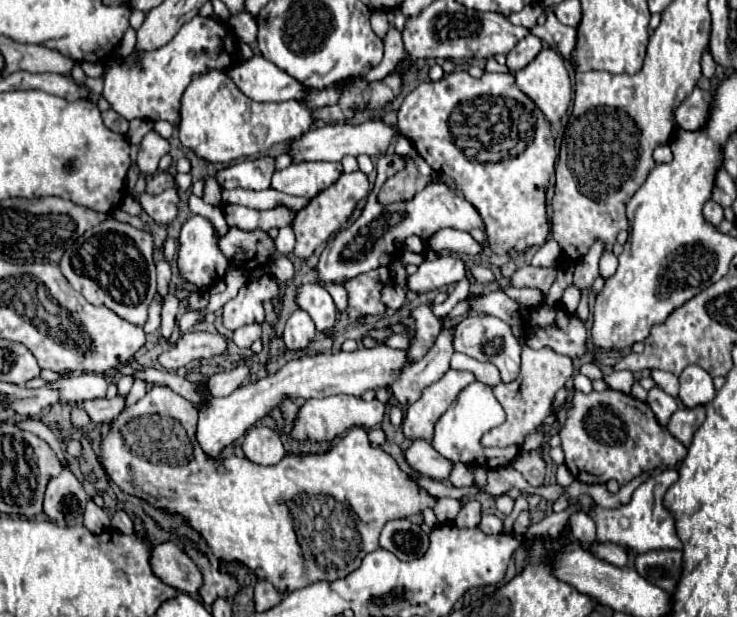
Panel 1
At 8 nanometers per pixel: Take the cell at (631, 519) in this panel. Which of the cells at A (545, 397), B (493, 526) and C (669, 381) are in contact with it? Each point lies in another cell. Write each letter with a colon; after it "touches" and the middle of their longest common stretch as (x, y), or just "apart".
A: apart
B: apart
C: apart

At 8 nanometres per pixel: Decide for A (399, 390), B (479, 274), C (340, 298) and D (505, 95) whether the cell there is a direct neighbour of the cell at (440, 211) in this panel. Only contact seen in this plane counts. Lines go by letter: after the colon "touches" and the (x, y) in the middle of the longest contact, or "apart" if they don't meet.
A: apart
B: apart
C: touches (335, 283)
D: touches (474, 208)

